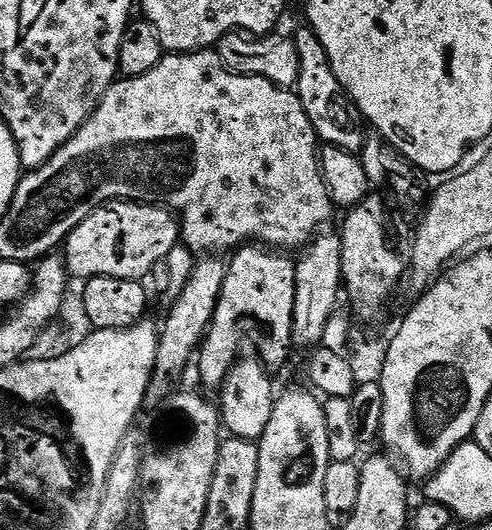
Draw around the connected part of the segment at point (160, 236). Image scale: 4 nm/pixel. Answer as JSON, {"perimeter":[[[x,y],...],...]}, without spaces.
{"perimeter":[[[106,201],[83,223],[69,232],[63,242],[65,266],[74,278],[114,277],[115,279],[145,279],[156,265],[179,243],[179,221],[160,203],[136,201]]]}

